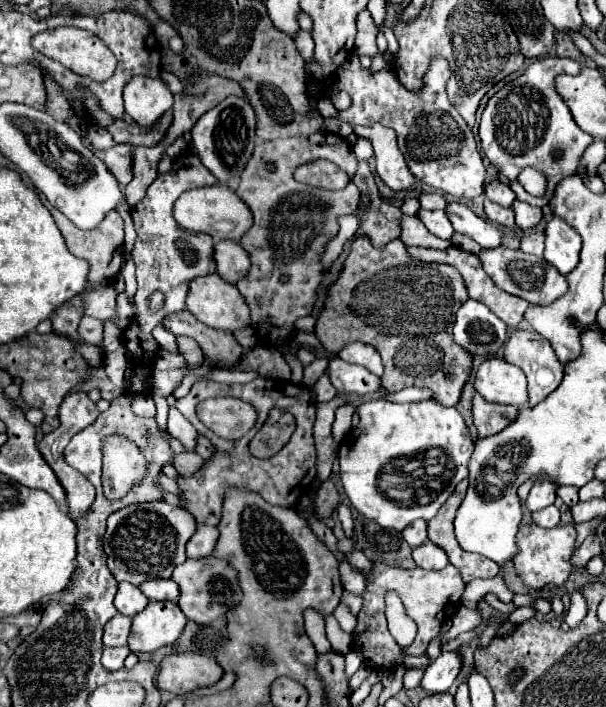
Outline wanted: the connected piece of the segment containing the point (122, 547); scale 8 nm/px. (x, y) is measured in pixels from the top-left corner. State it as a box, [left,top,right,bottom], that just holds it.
[103,501,197,585]

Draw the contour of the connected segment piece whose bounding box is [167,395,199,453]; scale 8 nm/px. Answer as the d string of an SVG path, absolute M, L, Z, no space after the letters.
M173 395L167 397L167 403L169 403L169 421L167 421L167 431L169 431L169 435L171 435L173 439L181 441L181 445L183 445L185 451L189 451L189 453L195 451L199 433L197 433L195 427L179 413L179 409L175 407L175 397L173 397Z

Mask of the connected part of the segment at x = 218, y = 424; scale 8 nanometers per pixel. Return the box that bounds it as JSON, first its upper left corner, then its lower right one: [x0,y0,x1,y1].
[197,397,255,439]

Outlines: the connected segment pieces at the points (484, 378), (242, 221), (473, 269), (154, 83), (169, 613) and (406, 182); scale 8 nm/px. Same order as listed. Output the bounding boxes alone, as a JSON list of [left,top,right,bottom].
[[475,357,527,405],[173,185,253,241],[407,245,529,329],[125,77,173,127],[129,601,187,653],[353,125,415,189]]

